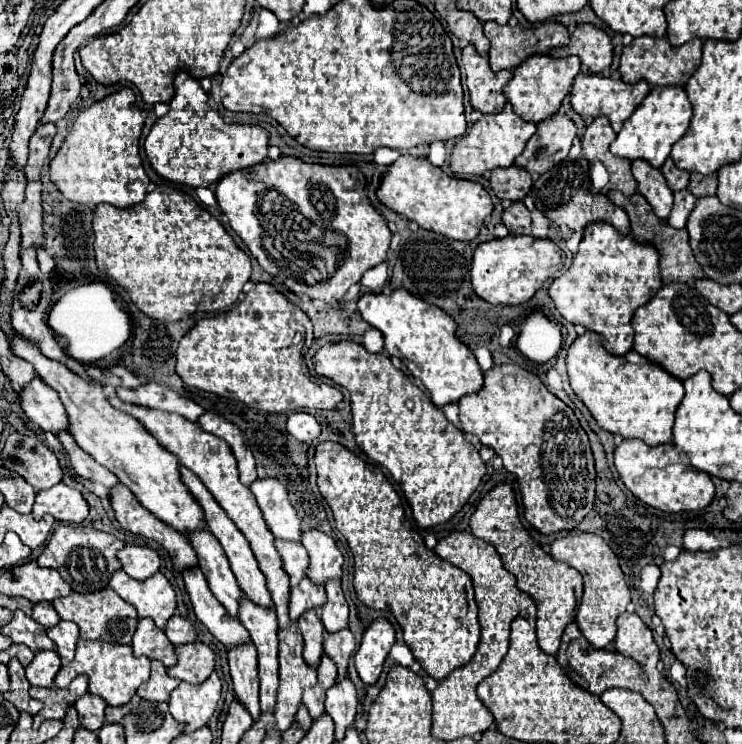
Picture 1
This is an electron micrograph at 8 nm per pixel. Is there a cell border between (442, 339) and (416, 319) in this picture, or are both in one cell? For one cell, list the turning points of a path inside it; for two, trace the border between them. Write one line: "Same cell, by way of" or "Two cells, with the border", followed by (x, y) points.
Same cell, by way of (444, 336), (422, 331)

